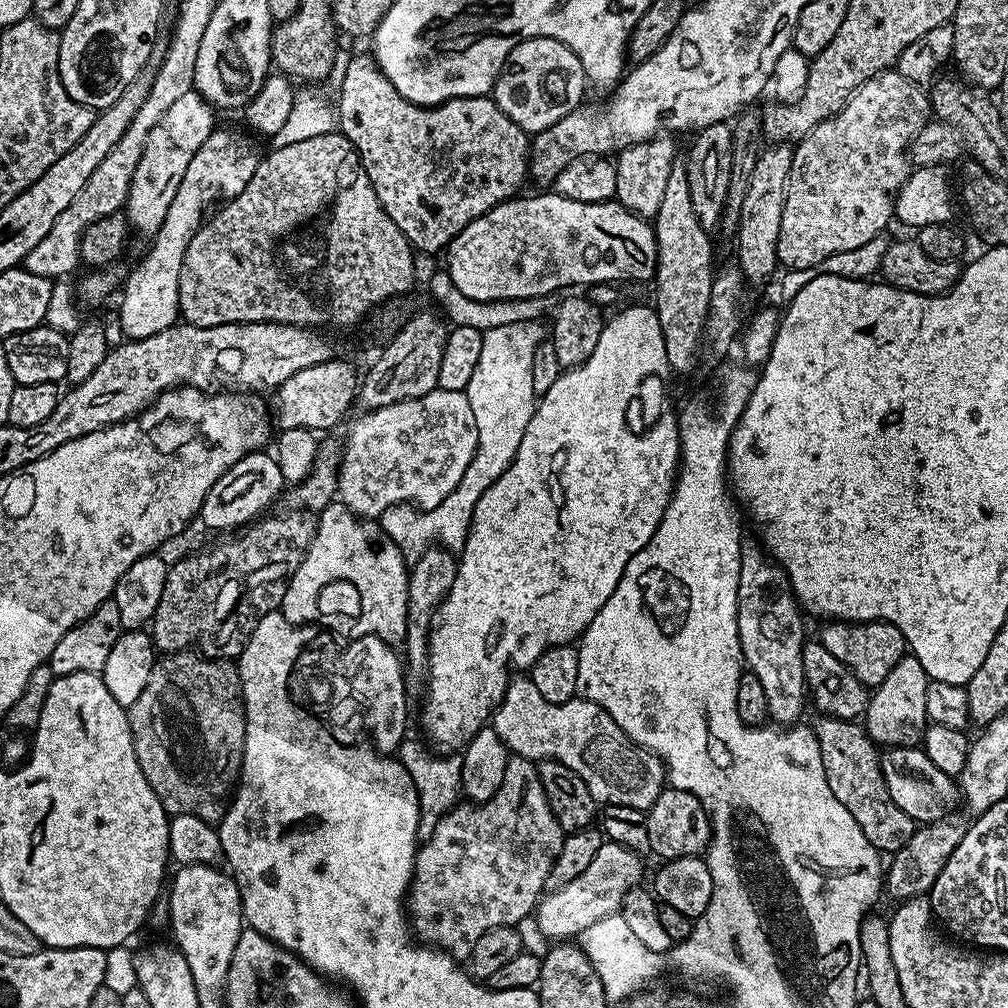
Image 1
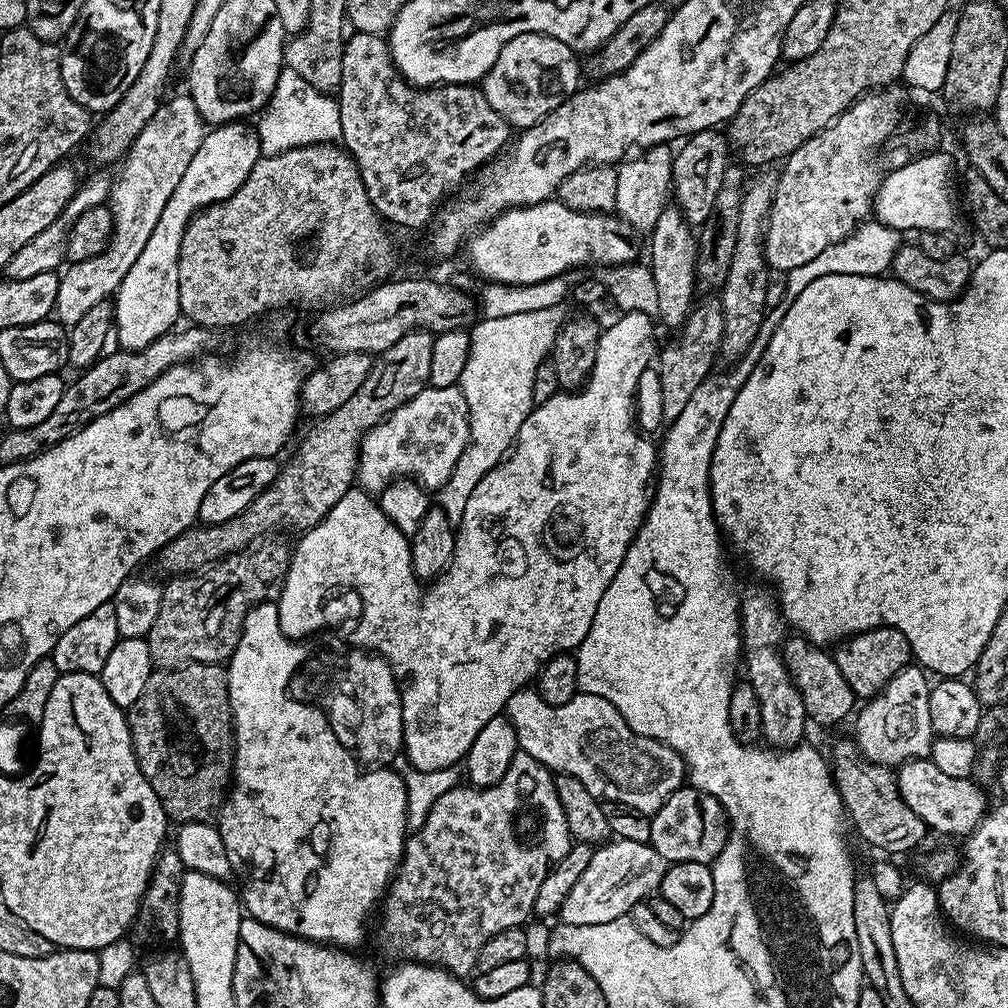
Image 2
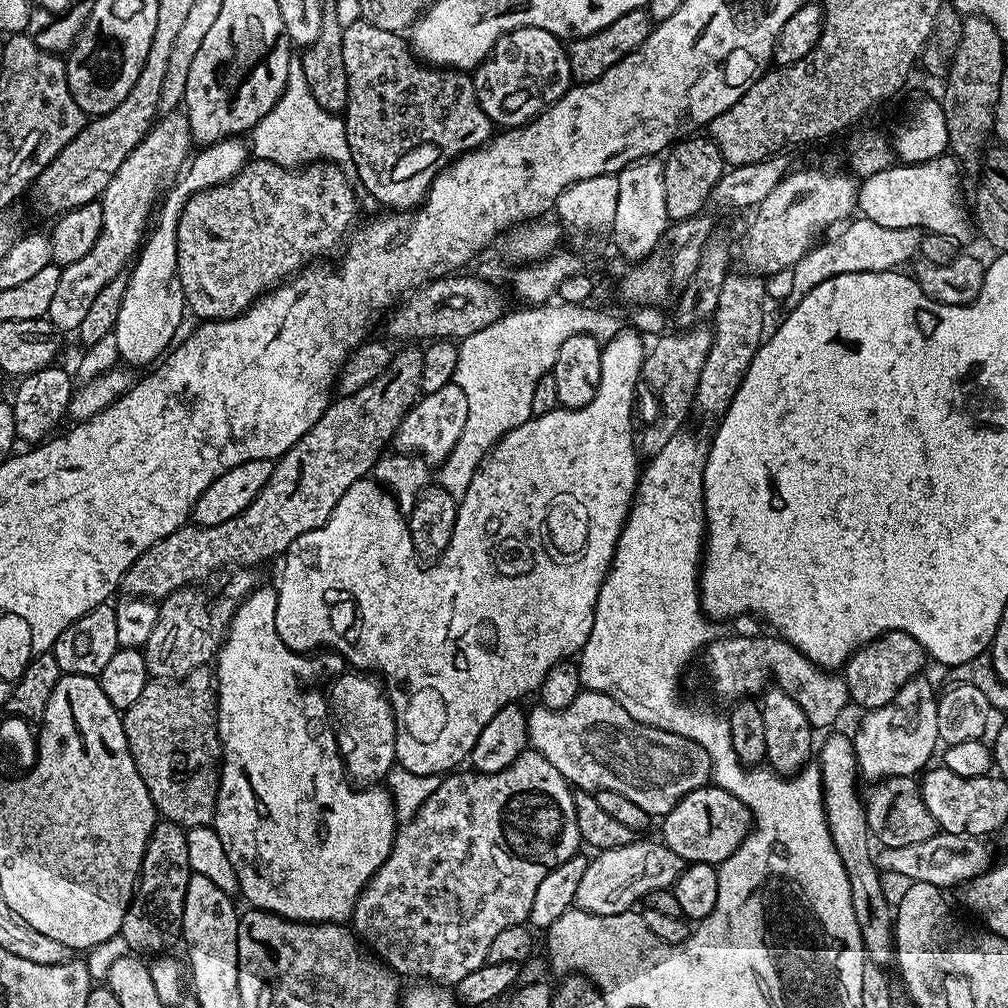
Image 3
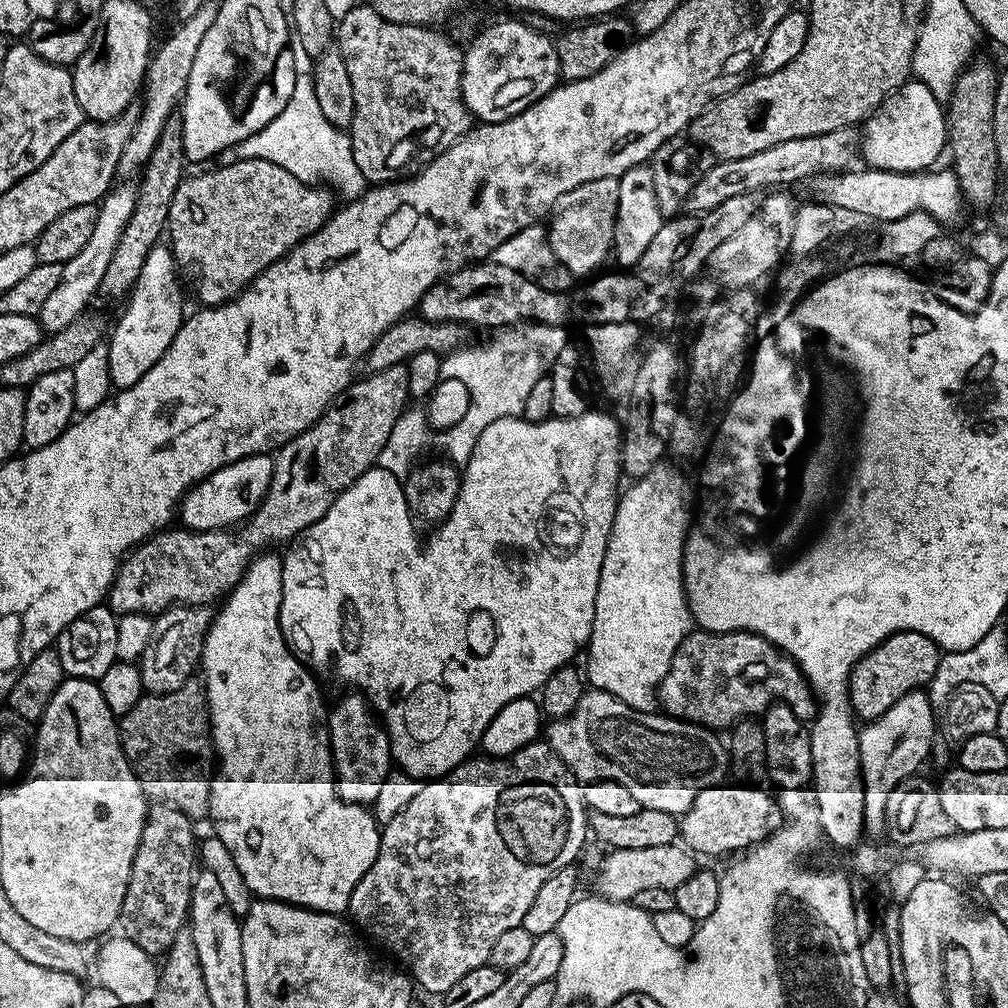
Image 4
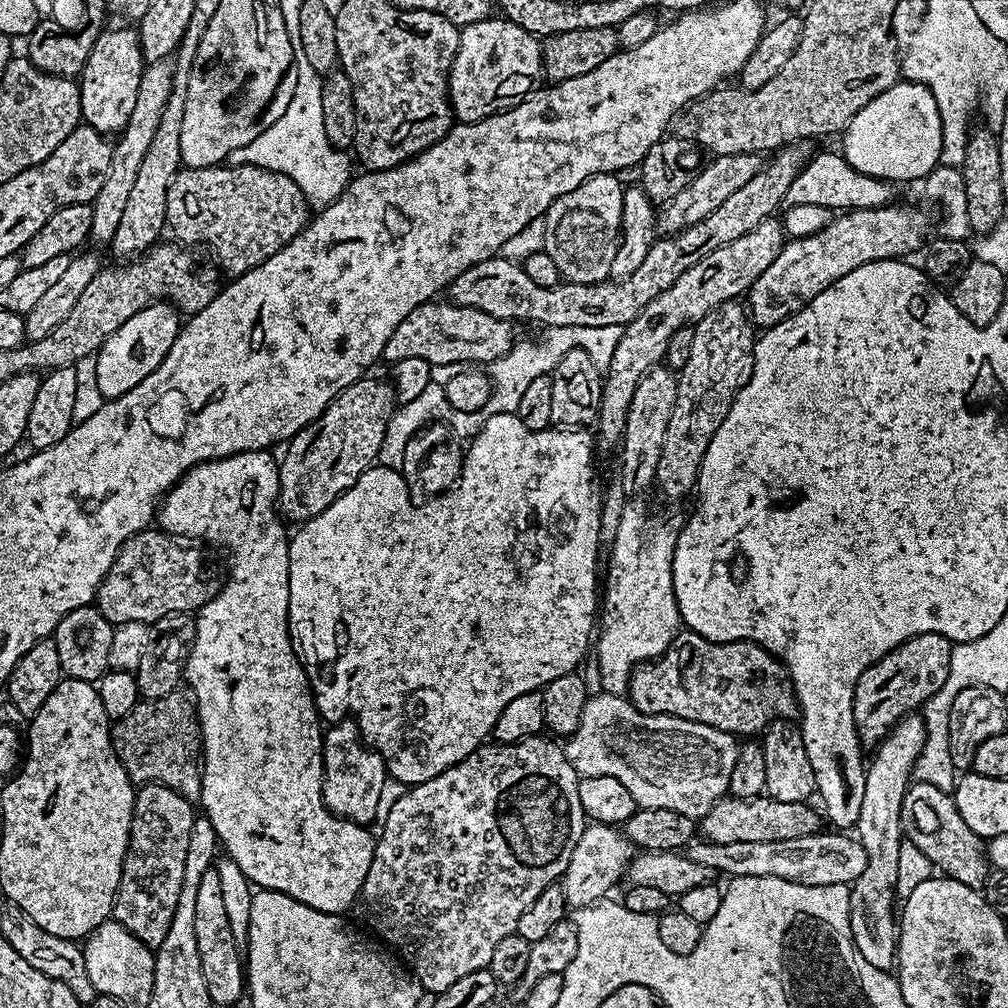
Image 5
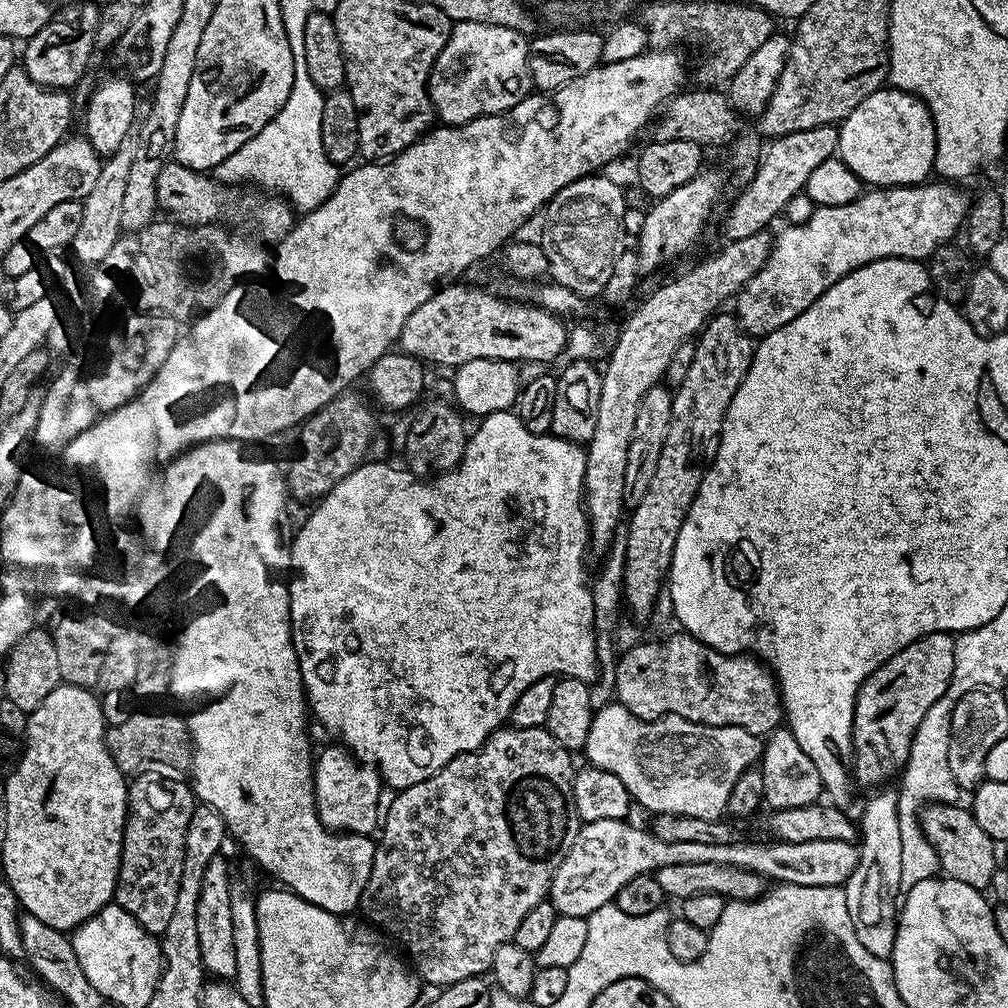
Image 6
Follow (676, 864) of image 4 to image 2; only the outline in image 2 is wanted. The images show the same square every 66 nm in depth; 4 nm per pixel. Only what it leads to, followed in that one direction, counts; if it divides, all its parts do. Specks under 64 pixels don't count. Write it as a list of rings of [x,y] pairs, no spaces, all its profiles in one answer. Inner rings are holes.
[[[619,838],[605,842],[593,851],[590,866],[586,866],[582,878],[574,882],[574,890],[566,894],[566,902],[558,913],[559,919],[574,926],[594,926],[598,922],[625,919],[633,906],[647,901],[659,889],[668,865],[662,854],[658,854],[649,843]]]

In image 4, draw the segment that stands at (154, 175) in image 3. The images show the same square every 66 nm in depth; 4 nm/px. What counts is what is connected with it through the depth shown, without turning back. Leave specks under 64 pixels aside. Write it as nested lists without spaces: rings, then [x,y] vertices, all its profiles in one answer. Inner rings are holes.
[[[124,182],[119,186],[113,187],[103,200],[99,201],[98,222],[94,222],[94,234],[90,234],[90,242],[86,242],[86,247],[79,253],[74,254],[74,258],[70,258],[70,262],[66,262],[62,270],[62,279],[58,281],[58,286],[54,286],[52,293],[46,297],[46,303],[42,305],[42,310],[38,317],[41,328],[45,333],[51,334],[58,330],[66,330],[66,326],[70,326],[70,322],[74,322],[74,318],[85,315],[89,311],[88,303],[93,299],[97,299],[100,291],[100,283],[102,282],[102,274],[106,274],[106,266],[110,266],[110,258],[114,258],[114,250],[118,246],[118,238],[122,238],[122,230],[126,230],[126,222],[130,222],[130,214],[134,214],[134,202],[136,201],[136,188],[131,183]]]

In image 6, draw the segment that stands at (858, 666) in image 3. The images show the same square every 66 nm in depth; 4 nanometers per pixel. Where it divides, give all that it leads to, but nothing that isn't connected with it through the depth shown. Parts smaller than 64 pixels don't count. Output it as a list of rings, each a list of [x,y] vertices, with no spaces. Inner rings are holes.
[[[931,632],[898,650],[894,658],[878,666],[878,670],[862,682],[856,695],[852,723],[852,778],[859,787],[861,784],[867,790],[875,789],[901,771],[926,710],[942,698],[946,686],[950,686],[955,645],[953,633]]]

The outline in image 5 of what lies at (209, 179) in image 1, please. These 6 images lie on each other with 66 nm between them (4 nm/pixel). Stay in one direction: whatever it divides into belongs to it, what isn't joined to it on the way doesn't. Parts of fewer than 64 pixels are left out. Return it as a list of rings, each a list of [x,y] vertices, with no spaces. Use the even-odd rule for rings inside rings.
[[[157,302],[149,308],[138,310],[134,318],[122,322],[122,326],[118,326],[118,330],[114,330],[110,338],[106,338],[106,342],[95,355],[98,389],[101,394],[113,400],[126,394],[126,390],[138,386],[138,382],[142,382],[142,378],[149,376],[166,358],[174,338],[180,333],[181,323],[181,313],[167,302]]]

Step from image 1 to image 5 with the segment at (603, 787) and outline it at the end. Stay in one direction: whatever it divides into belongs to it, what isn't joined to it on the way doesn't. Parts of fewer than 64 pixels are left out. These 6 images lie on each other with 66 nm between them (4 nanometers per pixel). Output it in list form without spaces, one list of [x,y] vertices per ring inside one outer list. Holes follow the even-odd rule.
[[[601,691],[599,695],[593,695],[588,699],[586,710],[582,710],[582,722],[578,726],[578,730],[574,730],[574,734],[567,737],[566,743],[563,745],[568,761],[574,766],[577,776],[609,776],[610,778],[618,778],[618,782],[622,782],[622,786],[626,786],[626,790],[630,790],[630,794],[636,799],[639,807],[678,810],[678,814],[686,814],[693,818],[703,818],[710,811],[712,805],[717,804],[719,800],[723,800],[728,796],[730,774],[734,774],[734,762],[738,762],[738,750],[740,749],[737,737],[722,730],[714,730],[714,726],[706,726],[702,722],[690,722],[686,718],[678,718],[677,716],[669,716],[667,714],[651,716],[635,708],[631,700],[614,692]]]

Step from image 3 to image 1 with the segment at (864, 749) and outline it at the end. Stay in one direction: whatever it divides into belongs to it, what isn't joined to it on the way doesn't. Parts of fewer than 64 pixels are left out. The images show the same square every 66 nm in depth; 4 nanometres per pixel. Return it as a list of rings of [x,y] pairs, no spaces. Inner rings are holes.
[[[911,654],[905,656],[882,678],[880,684],[875,685],[874,691],[868,697],[868,709],[864,711],[862,717],[862,727],[868,733],[873,744],[889,748],[915,748],[924,739],[924,730],[930,721],[926,714],[926,690],[928,689],[928,675],[926,670],[922,670],[922,662]]]

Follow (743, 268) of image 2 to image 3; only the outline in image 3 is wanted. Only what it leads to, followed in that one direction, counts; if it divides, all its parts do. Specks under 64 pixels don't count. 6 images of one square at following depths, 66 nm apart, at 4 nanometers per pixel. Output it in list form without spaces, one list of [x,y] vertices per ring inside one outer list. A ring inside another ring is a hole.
[[[729,271],[726,282],[722,282],[716,315],[710,324],[712,345],[702,366],[702,378],[698,378],[695,411],[713,418],[723,416],[724,411],[730,406],[734,394],[740,388],[740,383],[744,381],[750,362],[764,340],[762,328],[766,319],[763,284],[765,281],[759,275],[739,271]]]

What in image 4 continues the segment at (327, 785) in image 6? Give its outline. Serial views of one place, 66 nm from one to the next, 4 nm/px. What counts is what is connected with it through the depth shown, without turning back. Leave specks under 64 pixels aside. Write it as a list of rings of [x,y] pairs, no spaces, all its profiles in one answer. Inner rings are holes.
[[[348,694],[352,696],[344,696],[336,705],[331,705],[330,711],[328,712],[328,745],[332,751],[332,771],[334,773],[334,779],[336,781],[336,792],[346,802],[351,804],[363,804],[365,806],[375,805],[378,794],[382,790],[382,782],[386,782],[389,772],[393,771],[394,761],[392,759],[392,751],[390,750],[390,742],[388,741],[388,733],[384,731],[381,721],[378,719],[375,712],[372,711],[372,705],[364,699],[363,695],[360,694]]]

